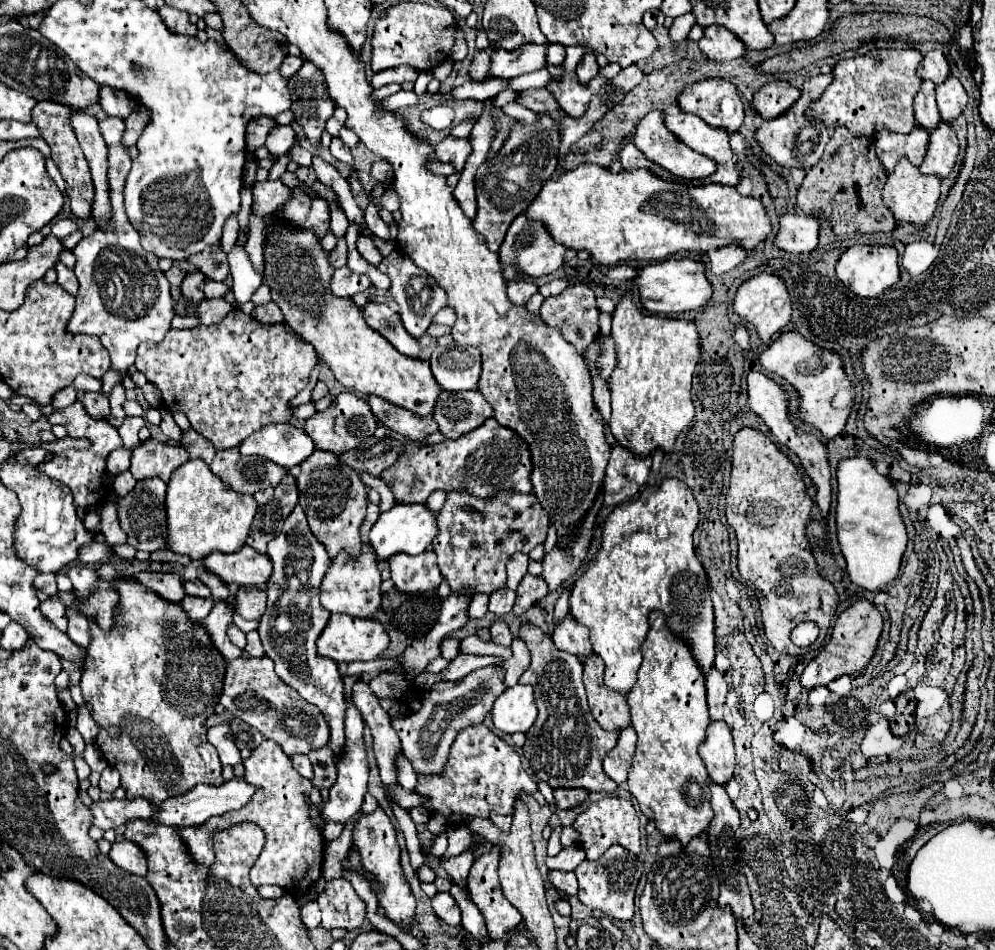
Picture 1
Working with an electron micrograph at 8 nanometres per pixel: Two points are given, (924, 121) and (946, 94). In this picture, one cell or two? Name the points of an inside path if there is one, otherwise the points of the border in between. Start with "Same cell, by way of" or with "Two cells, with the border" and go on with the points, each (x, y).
Two cells, with the border (936, 86), (936, 102), (941, 114), (942, 122)

